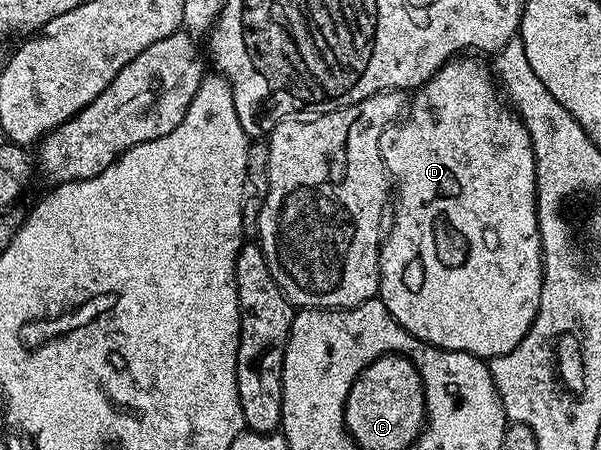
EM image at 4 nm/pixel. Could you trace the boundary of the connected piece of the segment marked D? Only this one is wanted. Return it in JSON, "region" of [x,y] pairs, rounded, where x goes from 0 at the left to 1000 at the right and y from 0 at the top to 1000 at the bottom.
{"region":[[[774,129],[745,133],[709,187],[692,198],[686,207],[677,256],[666,271],[642,284],[634,302],[634,342],[641,371],[646,389],[657,402],[657,451],[651,462],[651,496],[634,536],[631,664],[672,729],[686,747],[704,758],[709,769],[772,782],[777,791],[819,796],[857,778],[857,769],[870,760],[897,689],[897,662],[903,644],[903,573],[900,522],[894,500],[890,342],[874,276],[837,220],[815,153],[809,144],[807,153],[794,133],[767,131]]]}

